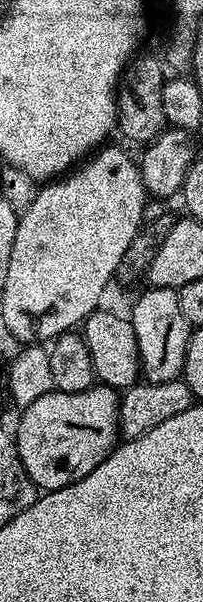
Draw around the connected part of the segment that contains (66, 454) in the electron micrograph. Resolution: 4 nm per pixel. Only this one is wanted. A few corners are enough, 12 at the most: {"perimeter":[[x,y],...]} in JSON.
{"perimeter":[[55,389],[21,408],[35,487],[80,481],[120,439],[119,392]]}

